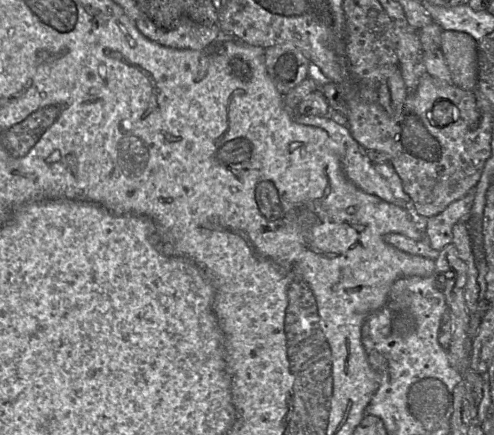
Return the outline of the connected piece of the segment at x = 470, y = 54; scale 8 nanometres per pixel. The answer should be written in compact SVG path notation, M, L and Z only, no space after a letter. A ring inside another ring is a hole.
M443 30L442 51L454 85L466 91L476 89L478 83L478 42L461 31Z

